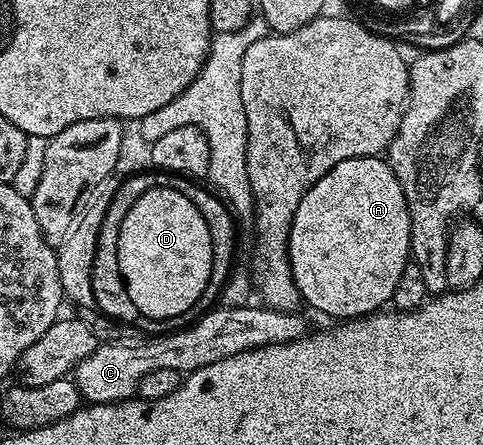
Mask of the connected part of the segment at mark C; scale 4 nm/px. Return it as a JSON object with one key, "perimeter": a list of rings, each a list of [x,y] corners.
{"perimeter":[[[259,303],[215,307],[188,329],[179,329],[176,333],[167,333],[164,337],[155,337],[140,345],[100,343],[91,355],[75,365],[73,380],[80,398],[92,405],[130,401],[138,394],[141,379],[145,379],[149,371],[168,370],[186,375],[201,367],[209,367],[209,363],[217,363],[217,359],[241,355],[241,351],[289,343],[307,336],[309,326],[301,314],[299,311],[285,313],[280,309],[268,309]]]}

